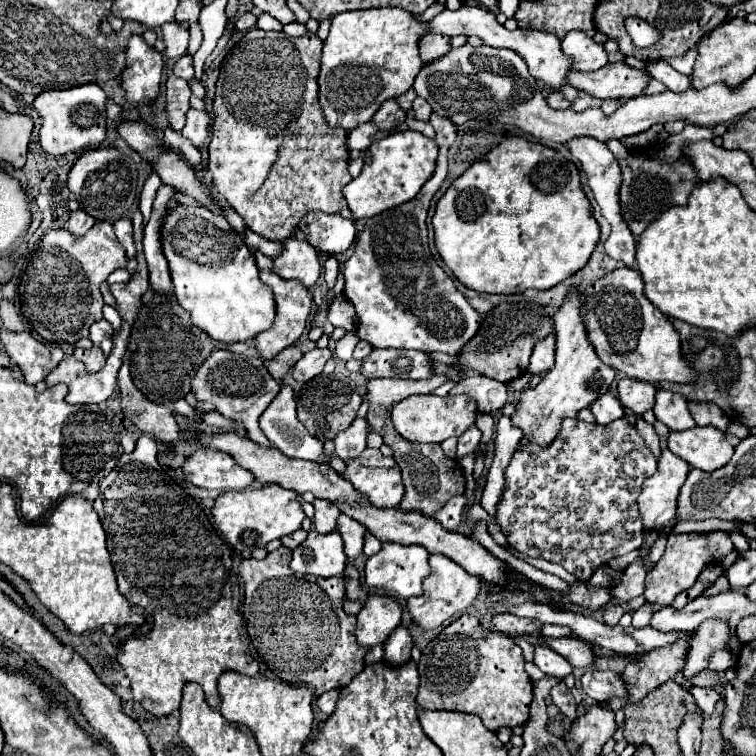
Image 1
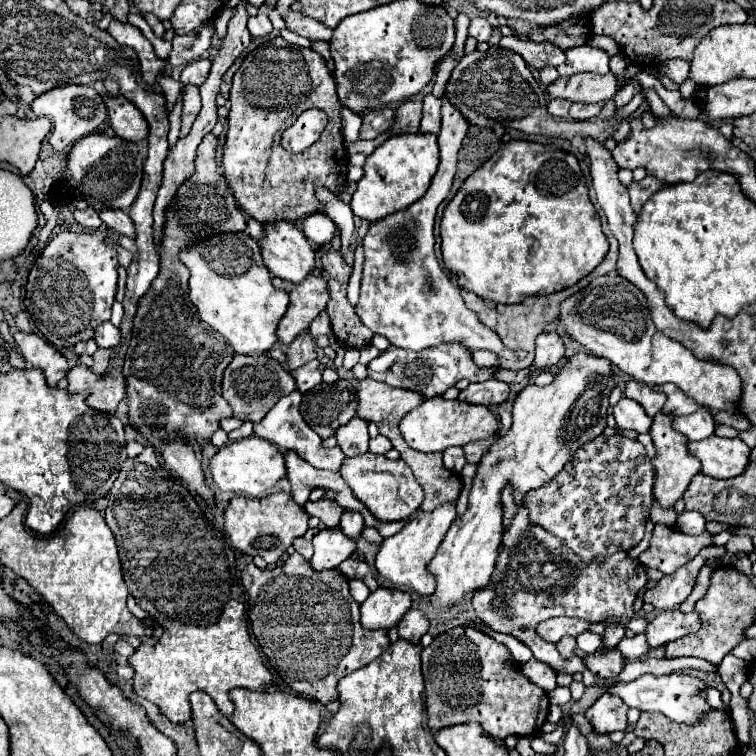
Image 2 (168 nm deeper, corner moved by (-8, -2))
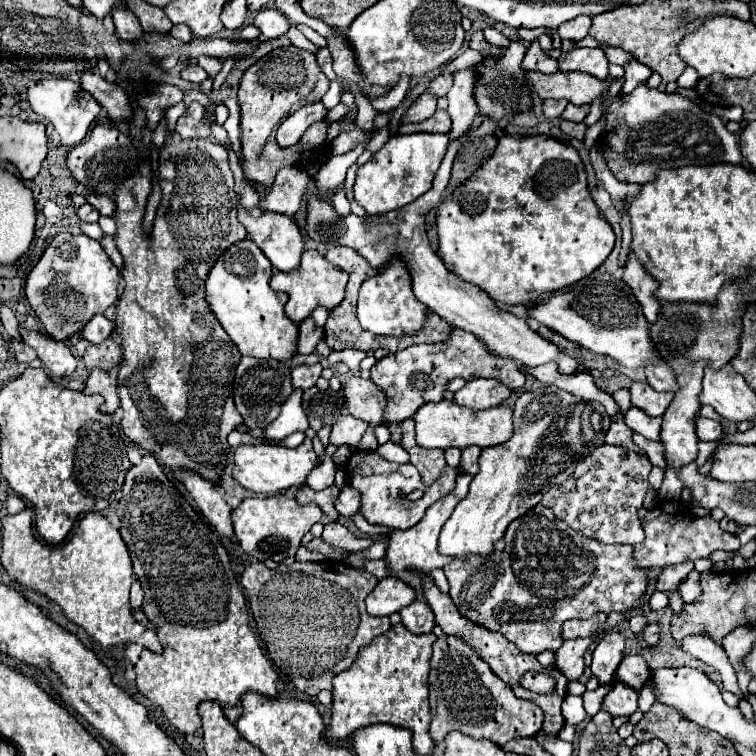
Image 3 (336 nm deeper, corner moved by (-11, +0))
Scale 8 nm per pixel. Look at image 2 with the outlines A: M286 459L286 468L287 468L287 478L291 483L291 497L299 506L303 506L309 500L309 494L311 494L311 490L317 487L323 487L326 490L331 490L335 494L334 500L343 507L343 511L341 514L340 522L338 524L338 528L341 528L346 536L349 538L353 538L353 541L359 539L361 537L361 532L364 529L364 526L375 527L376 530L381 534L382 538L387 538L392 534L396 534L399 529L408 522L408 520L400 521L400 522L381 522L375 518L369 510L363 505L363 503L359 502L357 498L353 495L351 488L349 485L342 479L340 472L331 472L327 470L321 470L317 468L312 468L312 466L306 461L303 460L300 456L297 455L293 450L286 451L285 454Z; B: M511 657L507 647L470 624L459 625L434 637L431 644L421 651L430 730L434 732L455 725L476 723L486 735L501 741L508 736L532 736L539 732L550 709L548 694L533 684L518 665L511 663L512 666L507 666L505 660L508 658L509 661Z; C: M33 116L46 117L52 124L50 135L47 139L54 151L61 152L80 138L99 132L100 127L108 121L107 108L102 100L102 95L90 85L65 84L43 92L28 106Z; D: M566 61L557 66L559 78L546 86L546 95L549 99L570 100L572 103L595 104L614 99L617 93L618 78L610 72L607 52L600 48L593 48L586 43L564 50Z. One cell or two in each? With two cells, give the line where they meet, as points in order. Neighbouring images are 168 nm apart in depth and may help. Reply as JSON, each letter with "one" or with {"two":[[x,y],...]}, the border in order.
{"A":{"two":[[344,509],[356,509],[362,515],[363,521],[366,524]]},"B":"one","C":"one","D":{"two":[[609,72],[603,74],[580,72],[560,75]]}}

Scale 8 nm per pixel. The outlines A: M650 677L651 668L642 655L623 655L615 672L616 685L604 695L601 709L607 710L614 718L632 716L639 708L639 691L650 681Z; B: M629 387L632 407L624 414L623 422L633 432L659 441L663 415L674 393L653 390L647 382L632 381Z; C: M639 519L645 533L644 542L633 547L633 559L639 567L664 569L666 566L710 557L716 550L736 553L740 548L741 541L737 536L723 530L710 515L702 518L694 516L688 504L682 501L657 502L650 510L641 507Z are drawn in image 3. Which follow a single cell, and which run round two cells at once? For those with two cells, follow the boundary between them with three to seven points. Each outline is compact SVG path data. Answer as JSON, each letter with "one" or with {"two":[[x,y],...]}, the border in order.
{"A":{"two":[[616,680],[622,681],[638,691]]},"B":{"two":[[632,406],[634,405],[642,409],[649,415],[662,417]]},"C":"one"}

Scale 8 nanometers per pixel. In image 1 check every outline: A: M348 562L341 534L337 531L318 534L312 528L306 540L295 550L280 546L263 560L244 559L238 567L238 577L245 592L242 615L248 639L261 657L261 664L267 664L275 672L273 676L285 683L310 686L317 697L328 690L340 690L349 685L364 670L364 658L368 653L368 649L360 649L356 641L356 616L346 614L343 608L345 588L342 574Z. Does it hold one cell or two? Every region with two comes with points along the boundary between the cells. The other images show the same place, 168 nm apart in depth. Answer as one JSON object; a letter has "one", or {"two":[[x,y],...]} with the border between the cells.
{"A":{"two":[[292,551],[288,567],[295,574],[299,576],[321,577],[341,576]]}}

